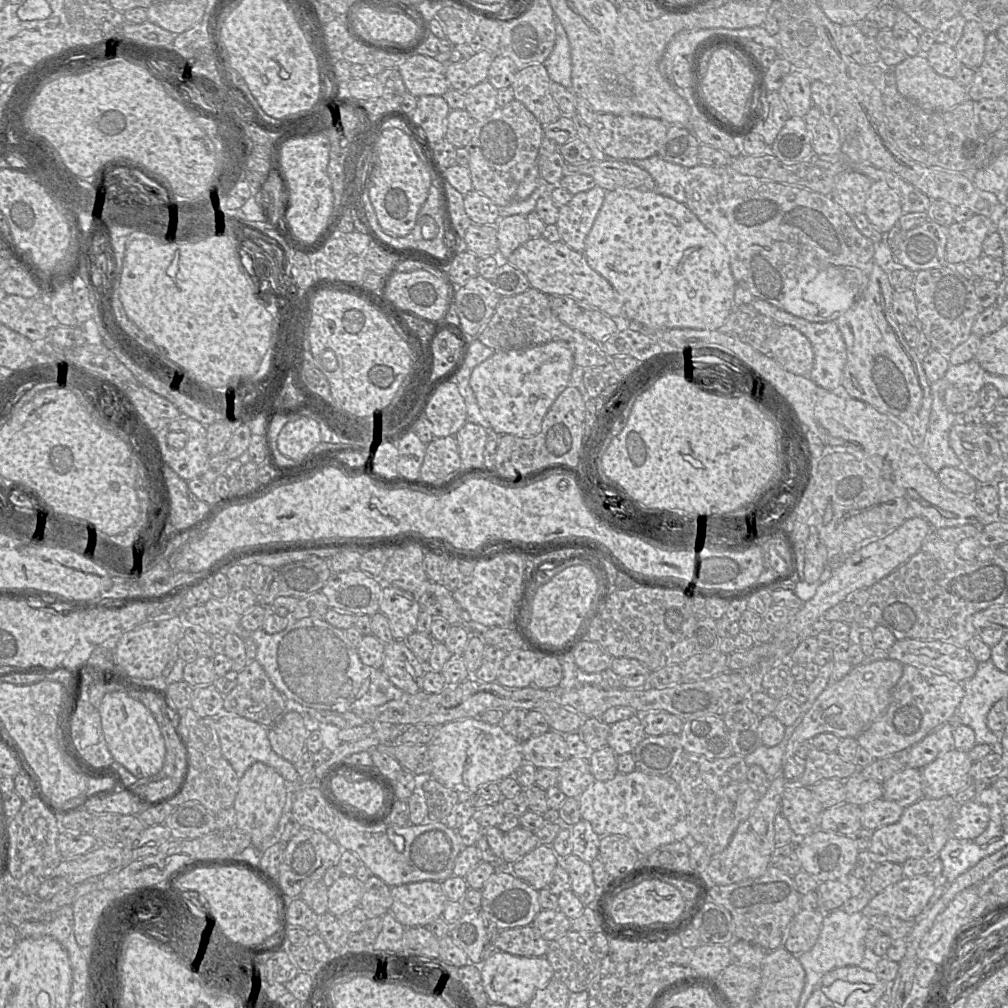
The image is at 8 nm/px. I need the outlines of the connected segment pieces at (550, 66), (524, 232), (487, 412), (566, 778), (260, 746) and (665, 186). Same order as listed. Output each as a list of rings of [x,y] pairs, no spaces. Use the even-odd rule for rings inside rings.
[[[557,18],[555,45],[543,64],[552,82],[571,88],[572,61],[570,43],[563,25]]]
[[[513,215],[500,218],[496,224],[498,239],[498,257],[502,261],[523,243],[530,239],[527,225],[527,215]]]
[[[551,341],[526,349],[495,351],[492,356],[473,369],[469,383],[482,415],[495,433],[528,438],[540,432],[543,418],[549,408],[558,395],[570,386],[573,367],[573,353],[568,345],[563,341]]]
[[[571,756],[558,769],[557,785],[567,798],[579,798],[594,781],[588,756]]]
[[[222,713],[216,717],[216,731],[222,754],[239,777],[243,776],[252,764],[262,762],[273,767],[288,784],[298,781],[299,774],[294,765],[277,755],[271,748],[268,727],[236,714]]]
[[[658,155],[630,162],[650,174],[656,183],[657,192],[685,204],[685,184],[688,168],[666,161]]]

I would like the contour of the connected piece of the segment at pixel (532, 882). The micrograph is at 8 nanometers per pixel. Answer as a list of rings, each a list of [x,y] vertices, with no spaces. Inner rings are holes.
[[[549,845],[536,848],[510,866],[510,871],[537,891],[545,889],[560,863],[560,858]]]

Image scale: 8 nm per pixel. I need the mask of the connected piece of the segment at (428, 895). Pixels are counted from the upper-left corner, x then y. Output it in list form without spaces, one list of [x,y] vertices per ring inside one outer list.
[[[441,882],[399,885],[392,887],[390,913],[405,928],[426,927],[442,917],[447,901]]]

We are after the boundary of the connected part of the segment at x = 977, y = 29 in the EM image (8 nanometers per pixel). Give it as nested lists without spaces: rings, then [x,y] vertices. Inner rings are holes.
[[[967,21],[963,35],[955,46],[962,65],[977,69],[981,66],[985,54],[987,33],[975,21]]]

